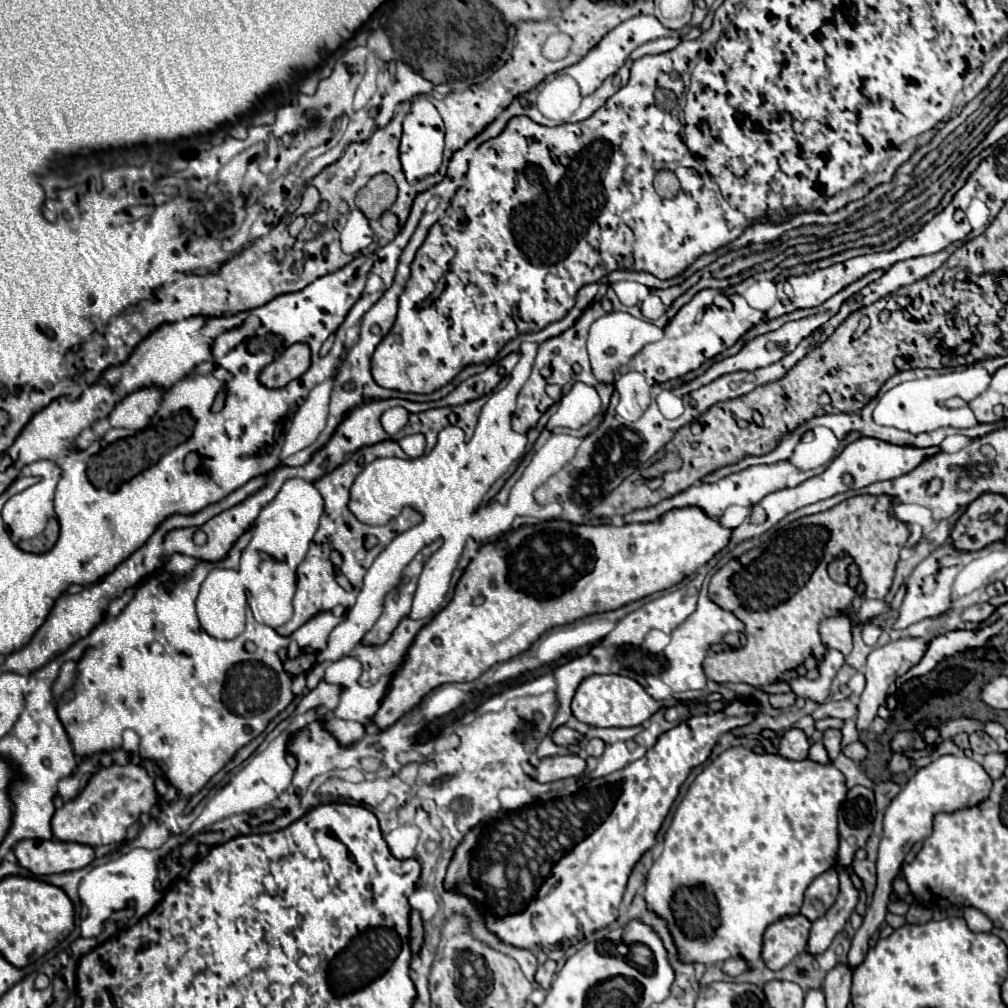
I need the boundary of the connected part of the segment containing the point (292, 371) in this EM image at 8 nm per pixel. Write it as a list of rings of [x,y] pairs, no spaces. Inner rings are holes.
[[[301,342],[293,344],[261,372],[261,384],[265,384],[267,388],[281,388],[287,382],[305,374],[309,364],[311,364],[309,346]]]

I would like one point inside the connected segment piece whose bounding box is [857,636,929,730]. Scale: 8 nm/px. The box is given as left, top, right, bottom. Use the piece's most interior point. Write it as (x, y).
(884, 664)

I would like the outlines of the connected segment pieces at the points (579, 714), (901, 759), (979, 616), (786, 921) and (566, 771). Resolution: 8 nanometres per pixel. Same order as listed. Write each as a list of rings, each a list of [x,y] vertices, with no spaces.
[[[589,676],[585,678],[571,702],[571,710],[573,716],[579,722],[585,722],[589,726],[639,726],[643,724],[647,718],[651,718],[661,706],[665,706],[665,702],[657,702],[653,700],[641,684],[637,684],[635,680],[627,678],[627,676]]]
[[[895,753],[888,763],[888,768],[892,774],[905,772],[910,768],[911,762],[905,753]]]
[[[981,602],[981,604],[975,604],[975,606],[971,606],[971,608],[967,608],[967,610],[963,610],[961,612],[961,620],[963,622],[983,622],[983,620],[987,620],[991,614],[993,614],[993,606],[991,604],[987,604],[987,602]]]
[[[803,914],[785,916],[773,924],[763,934],[761,960],[769,970],[781,970],[807,946],[811,922]]]
[[[549,756],[543,758],[541,764],[537,766],[537,776],[533,776],[533,780],[537,782],[555,782],[561,778],[569,778],[569,776],[581,776],[585,770],[585,760],[581,760],[579,756]]]

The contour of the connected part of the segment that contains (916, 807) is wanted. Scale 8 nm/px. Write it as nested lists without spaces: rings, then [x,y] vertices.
[[[939,756],[929,766],[919,768],[917,774],[905,784],[905,788],[893,798],[893,802],[885,810],[883,818],[883,838],[879,844],[879,858],[877,858],[877,890],[873,896],[873,902],[869,904],[867,916],[857,930],[857,934],[851,940],[851,950],[847,954],[847,964],[851,970],[855,970],[869,950],[869,938],[877,932],[879,924],[883,922],[887,914],[889,894],[891,894],[891,882],[897,874],[897,870],[903,864],[905,854],[911,850],[911,846],[919,840],[925,840],[931,834],[933,828],[933,816],[937,812],[955,812],[963,808],[971,808],[977,802],[985,800],[989,796],[993,780],[983,770],[983,766],[967,756]]]

